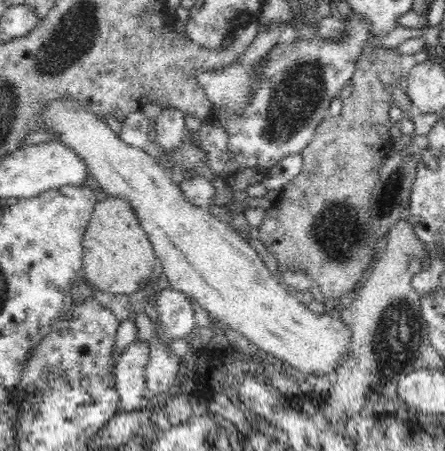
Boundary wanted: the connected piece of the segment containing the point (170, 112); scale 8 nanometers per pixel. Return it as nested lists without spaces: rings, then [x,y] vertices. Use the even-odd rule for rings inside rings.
[[[163,107],[161,115],[155,119],[155,143],[166,153],[173,153],[185,140],[185,113],[174,107]]]

